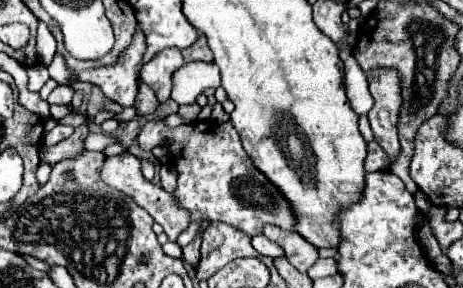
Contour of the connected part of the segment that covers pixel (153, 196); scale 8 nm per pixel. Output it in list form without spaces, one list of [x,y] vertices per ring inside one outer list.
[[[125,152],[125,154],[119,154],[119,156],[109,156],[109,158],[105,160],[103,168],[101,168],[101,180],[103,180],[107,186],[111,186],[111,188],[123,192],[125,196],[129,196],[129,198],[131,198],[135,204],[139,204],[141,208],[145,208],[145,210],[153,216],[153,220],[163,226],[165,234],[167,234],[169,240],[173,240],[173,242],[175,242],[177,236],[191,224],[191,212],[189,212],[187,208],[179,206],[179,202],[175,200],[175,196],[173,196],[171,192],[165,192],[161,186],[155,186],[153,182],[149,182],[149,180],[143,176],[143,172],[141,172],[141,162],[139,162],[139,158],[135,158],[133,154],[127,154],[127,152]]]

